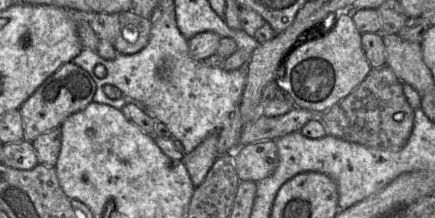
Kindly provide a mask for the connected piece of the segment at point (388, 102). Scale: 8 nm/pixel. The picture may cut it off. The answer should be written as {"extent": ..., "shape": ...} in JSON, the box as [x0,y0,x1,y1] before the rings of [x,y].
{"extent":[315,64,415,150],"shape":[[[385,64],[372,68],[350,94],[315,119],[323,123],[327,135],[372,148],[399,150],[412,133],[414,117],[415,110],[404,95],[403,82]]]}

